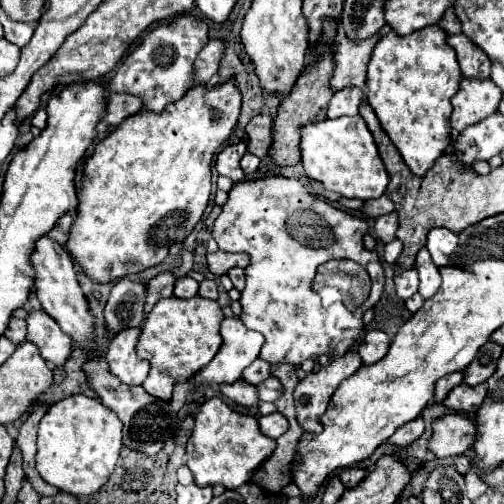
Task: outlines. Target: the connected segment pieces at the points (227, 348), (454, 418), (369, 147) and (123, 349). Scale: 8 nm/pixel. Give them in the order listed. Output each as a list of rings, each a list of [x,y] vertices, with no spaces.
[[[230,317],[230,319],[224,319],[222,321],[222,327],[220,327],[220,335],[224,339],[220,351],[216,353],[216,357],[204,367],[200,369],[196,375],[192,375],[188,381],[192,387],[218,387],[218,385],[224,385],[224,383],[236,383],[238,379],[242,379],[242,371],[254,363],[254,359],[258,357],[260,353],[260,347],[264,343],[264,337],[256,331],[250,331],[244,327],[244,323],[238,319],[238,317]]]
[[[450,413],[434,421],[434,433],[430,439],[430,451],[436,453],[436,457],[458,457],[472,449],[472,443],[476,441],[476,423],[464,415]]]
[[[338,117],[310,123],[302,129],[302,165],[310,179],[324,183],[326,189],[340,193],[342,197],[374,199],[386,193],[388,171],[378,155],[372,133],[368,131],[364,119],[356,117]]]
[[[128,327],[124,331],[118,331],[108,345],[106,361],[110,365],[110,371],[126,385],[142,385],[148,377],[148,361],[140,359],[136,355],[136,343],[140,337],[140,327]]]

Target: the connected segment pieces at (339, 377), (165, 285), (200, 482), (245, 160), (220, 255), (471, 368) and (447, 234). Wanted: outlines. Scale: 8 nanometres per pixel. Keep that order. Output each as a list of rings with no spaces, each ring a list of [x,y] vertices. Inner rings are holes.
[[[348,351],[344,357],[338,357],[330,361],[328,367],[308,373],[294,391],[294,403],[296,403],[296,419],[304,433],[320,435],[322,429],[320,417],[328,409],[328,403],[332,399],[332,393],[338,389],[338,385],[348,379],[356,369],[360,369],[362,359],[358,353]]]
[[[162,273],[162,275],[154,277],[154,279],[148,283],[144,313],[150,313],[150,309],[154,307],[154,303],[158,303],[158,299],[162,299],[162,297],[172,297],[174,281],[176,281],[176,279],[172,277],[172,273]]]
[[[208,399],[200,413],[196,415],[196,427],[186,445],[188,467],[194,475],[194,483],[198,487],[206,485],[224,485],[226,489],[236,489],[252,479],[256,469],[274,453],[276,441],[280,435],[288,431],[288,421],[282,413],[274,411],[270,415],[260,417],[258,421],[252,415],[242,415],[232,411],[222,399]]]
[[[246,153],[246,155],[242,157],[240,165],[242,165],[242,171],[244,171],[246,175],[250,175],[250,173],[258,171],[258,165],[260,165],[260,159],[258,159],[256,155],[252,155],[252,153]]]
[[[220,249],[214,251],[214,253],[208,253],[208,269],[214,275],[224,275],[232,267],[246,269],[248,263],[250,263],[250,257],[246,253],[224,253]]]
[[[488,341],[486,345],[480,347],[476,359],[464,369],[464,383],[466,385],[480,385],[480,383],[486,383],[492,373],[496,371],[496,363],[502,355],[502,347],[494,341]]]
[[[436,227],[436,229],[432,229],[432,231],[428,233],[428,243],[426,243],[426,247],[428,247],[430,255],[432,255],[432,261],[434,261],[438,267],[442,267],[442,265],[448,263],[448,259],[450,259],[450,255],[454,253],[456,245],[458,245],[458,237],[456,237],[456,233],[452,233],[450,229]]]

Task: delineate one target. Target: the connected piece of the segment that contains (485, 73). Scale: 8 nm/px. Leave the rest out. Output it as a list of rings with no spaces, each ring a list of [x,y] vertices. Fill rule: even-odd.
[[[464,33],[450,35],[448,43],[454,47],[458,55],[458,63],[460,63],[464,79],[490,79],[492,61]]]

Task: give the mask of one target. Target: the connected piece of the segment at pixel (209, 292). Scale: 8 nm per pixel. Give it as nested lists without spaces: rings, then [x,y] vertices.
[[[204,279],[204,281],[200,283],[198,295],[200,295],[200,297],[208,297],[208,299],[218,299],[218,287],[216,287],[216,283]]]

